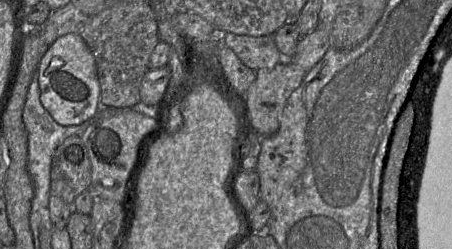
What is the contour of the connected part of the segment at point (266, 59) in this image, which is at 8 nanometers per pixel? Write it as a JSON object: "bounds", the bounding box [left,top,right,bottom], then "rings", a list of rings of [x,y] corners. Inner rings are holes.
{"bounds":[220,32,283,72],"rings":[[[227,32],[220,36],[222,38],[222,43],[230,47],[240,58],[240,60],[255,72],[262,68],[273,68],[279,62],[282,62],[283,55],[276,46],[274,34],[250,36]]]}

